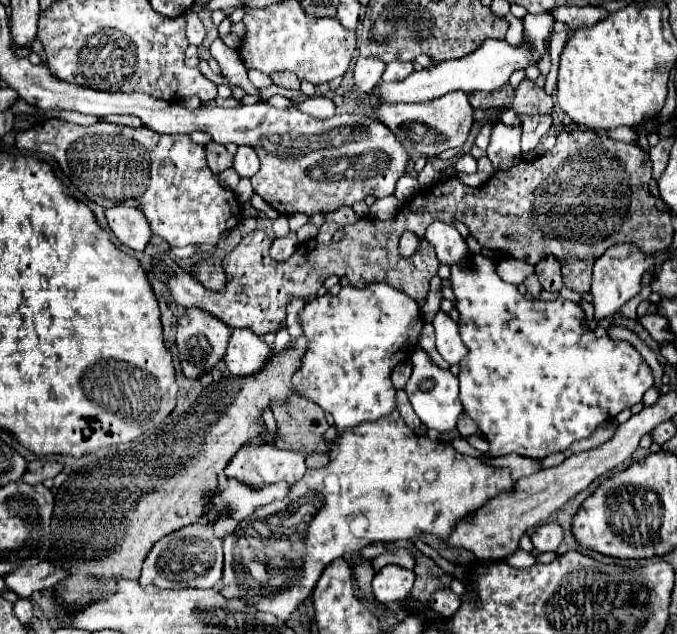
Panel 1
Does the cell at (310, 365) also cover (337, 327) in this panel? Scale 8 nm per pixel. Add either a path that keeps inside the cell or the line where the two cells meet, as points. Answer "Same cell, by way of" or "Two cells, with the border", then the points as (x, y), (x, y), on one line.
Same cell, by way of (339, 341)

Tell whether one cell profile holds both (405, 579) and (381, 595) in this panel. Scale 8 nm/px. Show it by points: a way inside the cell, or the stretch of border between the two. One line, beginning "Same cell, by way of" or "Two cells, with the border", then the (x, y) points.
Same cell, by way of (393, 586)

